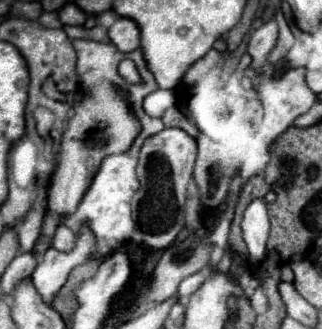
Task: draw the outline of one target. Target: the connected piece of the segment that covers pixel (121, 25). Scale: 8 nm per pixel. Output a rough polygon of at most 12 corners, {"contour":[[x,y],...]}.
{"contour":[[118,16],[108,36],[120,52],[140,46],[140,30]]}

